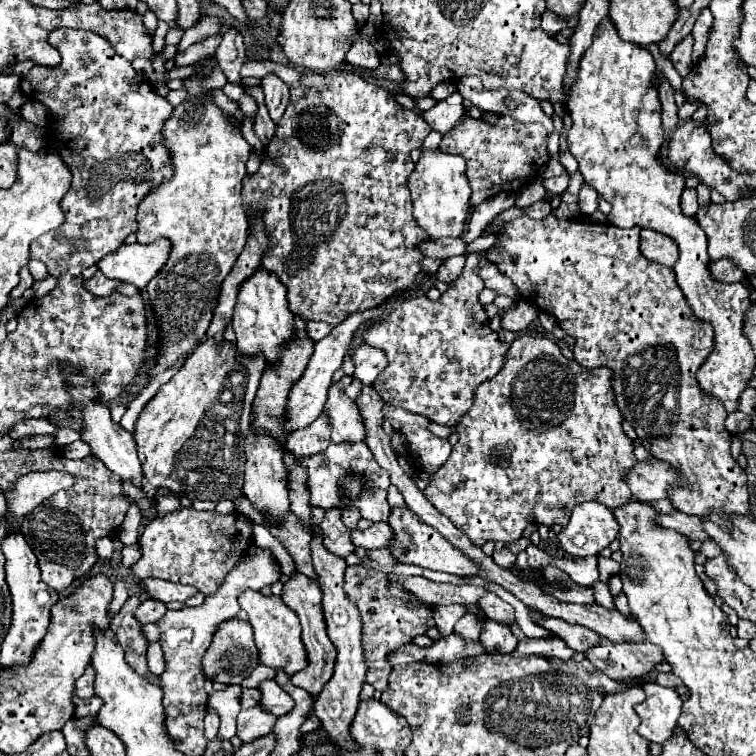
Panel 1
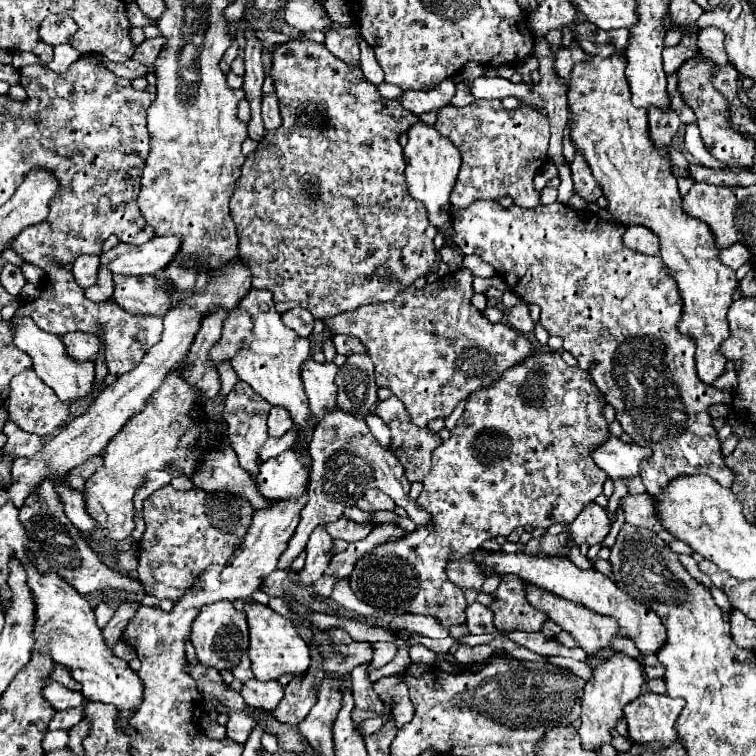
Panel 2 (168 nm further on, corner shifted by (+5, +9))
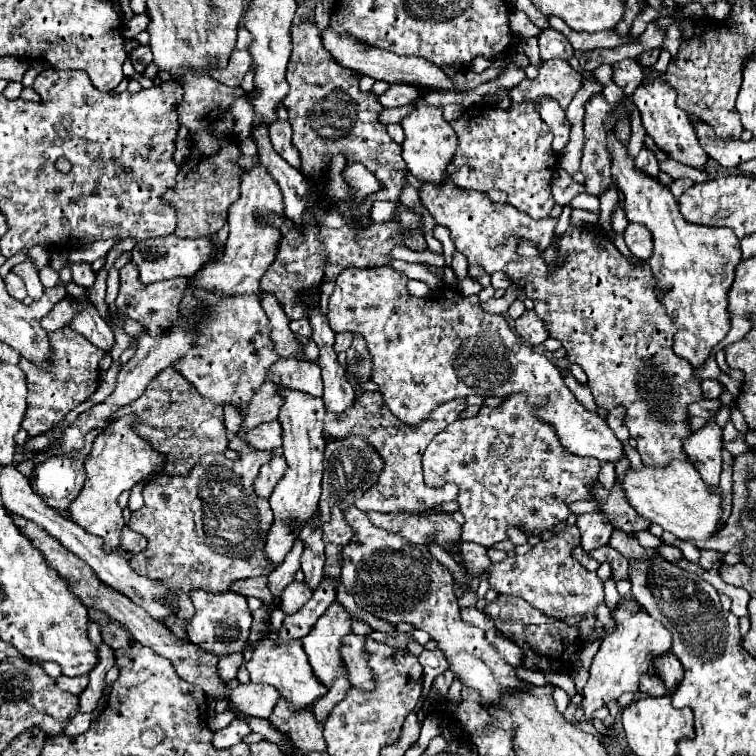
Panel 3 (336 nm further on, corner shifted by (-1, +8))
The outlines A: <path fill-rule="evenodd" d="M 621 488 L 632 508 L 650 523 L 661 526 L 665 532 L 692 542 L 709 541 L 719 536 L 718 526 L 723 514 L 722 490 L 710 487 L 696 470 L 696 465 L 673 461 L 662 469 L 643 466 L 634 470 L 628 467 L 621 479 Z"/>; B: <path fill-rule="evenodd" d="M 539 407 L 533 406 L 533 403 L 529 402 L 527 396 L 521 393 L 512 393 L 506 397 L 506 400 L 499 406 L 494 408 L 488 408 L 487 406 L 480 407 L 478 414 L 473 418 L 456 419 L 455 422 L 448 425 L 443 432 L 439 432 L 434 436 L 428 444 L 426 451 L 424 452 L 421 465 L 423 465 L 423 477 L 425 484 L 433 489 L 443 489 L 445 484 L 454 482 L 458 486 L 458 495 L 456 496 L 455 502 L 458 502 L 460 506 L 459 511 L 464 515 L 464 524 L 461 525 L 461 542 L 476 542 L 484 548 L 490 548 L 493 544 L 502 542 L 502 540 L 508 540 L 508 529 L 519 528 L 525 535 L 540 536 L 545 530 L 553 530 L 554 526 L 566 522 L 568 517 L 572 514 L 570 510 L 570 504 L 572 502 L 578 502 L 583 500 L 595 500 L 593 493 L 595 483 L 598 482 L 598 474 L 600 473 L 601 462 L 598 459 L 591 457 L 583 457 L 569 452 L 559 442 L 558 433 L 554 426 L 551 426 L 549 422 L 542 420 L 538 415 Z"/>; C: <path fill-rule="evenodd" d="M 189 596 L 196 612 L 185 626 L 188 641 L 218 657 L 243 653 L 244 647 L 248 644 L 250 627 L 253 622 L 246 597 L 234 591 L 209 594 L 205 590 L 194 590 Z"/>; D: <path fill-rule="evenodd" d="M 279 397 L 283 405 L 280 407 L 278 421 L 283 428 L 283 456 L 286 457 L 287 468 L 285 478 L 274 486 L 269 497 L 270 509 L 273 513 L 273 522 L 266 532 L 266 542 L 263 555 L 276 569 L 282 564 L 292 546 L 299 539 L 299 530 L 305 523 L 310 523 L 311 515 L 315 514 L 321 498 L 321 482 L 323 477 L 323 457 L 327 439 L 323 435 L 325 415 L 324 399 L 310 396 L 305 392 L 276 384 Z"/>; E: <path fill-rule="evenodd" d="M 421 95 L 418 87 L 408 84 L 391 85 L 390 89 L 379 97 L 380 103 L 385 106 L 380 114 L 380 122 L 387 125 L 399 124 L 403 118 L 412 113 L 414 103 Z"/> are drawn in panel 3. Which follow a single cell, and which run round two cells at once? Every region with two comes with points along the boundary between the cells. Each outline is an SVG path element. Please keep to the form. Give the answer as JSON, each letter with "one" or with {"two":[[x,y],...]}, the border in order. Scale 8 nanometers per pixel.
{"A":"one","B":"one","C":"one","D":"one","E":{"two":[[413,104],[409,103],[385,109]]}}

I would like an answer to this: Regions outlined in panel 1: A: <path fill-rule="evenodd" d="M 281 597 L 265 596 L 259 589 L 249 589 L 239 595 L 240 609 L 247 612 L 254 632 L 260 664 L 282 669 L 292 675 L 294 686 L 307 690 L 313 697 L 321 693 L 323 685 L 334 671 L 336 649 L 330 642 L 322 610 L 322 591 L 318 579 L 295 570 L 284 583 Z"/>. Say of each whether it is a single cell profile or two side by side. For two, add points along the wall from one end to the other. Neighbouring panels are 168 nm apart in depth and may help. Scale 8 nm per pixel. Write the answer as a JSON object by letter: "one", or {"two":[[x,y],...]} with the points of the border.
{"A":{"two":[[280,597],[298,618],[301,627],[302,643],[306,653],[306,665],[292,675]]}}

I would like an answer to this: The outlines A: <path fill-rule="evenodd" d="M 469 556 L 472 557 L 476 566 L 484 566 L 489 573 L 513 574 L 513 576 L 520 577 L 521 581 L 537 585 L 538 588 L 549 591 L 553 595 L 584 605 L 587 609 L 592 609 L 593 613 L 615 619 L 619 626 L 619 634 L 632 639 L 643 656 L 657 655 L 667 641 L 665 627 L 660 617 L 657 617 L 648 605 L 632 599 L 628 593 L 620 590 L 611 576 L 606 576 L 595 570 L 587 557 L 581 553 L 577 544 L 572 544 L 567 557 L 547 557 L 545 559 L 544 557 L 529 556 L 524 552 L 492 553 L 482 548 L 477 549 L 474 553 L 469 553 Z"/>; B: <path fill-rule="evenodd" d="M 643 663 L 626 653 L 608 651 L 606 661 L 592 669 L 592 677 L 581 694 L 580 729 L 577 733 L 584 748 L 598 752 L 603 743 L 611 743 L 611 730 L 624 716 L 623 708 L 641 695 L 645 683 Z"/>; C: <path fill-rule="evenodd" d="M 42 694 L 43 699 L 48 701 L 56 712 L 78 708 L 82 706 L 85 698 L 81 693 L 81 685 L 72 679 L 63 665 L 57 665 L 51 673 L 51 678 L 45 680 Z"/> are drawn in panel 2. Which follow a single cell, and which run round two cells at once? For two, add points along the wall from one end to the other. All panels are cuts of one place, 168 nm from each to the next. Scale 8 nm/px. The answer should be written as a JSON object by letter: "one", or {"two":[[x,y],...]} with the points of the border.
{"A":{"two":[[568,556],[567,558],[579,568],[587,569],[591,567]]},"B":"one","C":{"two":[[50,678],[71,690],[80,692]]}}

